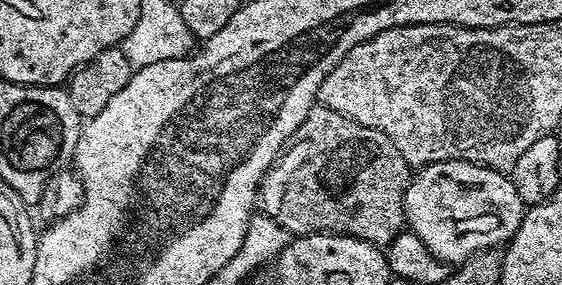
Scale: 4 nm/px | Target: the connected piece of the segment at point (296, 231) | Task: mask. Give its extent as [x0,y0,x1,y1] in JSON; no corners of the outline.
[257,103,412,247]

